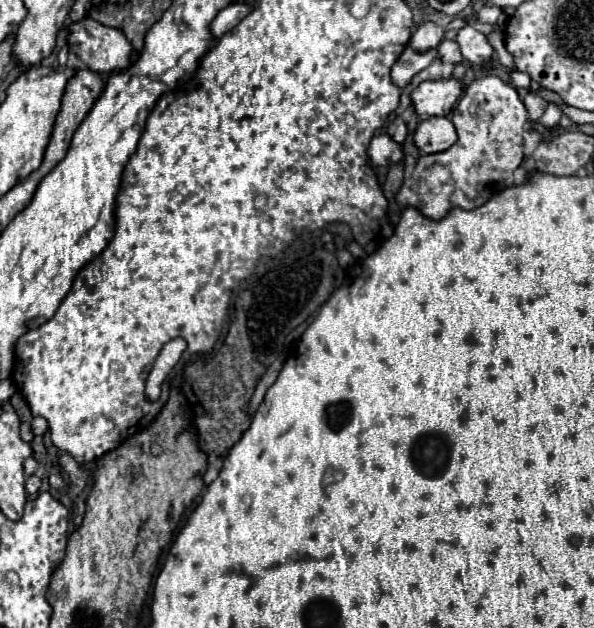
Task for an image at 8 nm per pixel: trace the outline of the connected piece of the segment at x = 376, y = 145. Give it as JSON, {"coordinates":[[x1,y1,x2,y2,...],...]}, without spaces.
{"coordinates":[[380,134,380,136,372,138,370,148,368,148,368,156,370,156,370,164,386,166,386,164,402,162,404,150,402,150,402,144,394,142,388,134]]}

